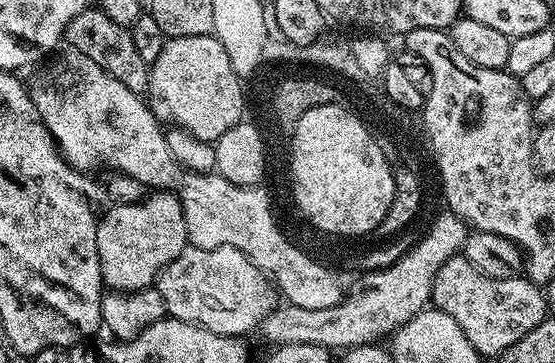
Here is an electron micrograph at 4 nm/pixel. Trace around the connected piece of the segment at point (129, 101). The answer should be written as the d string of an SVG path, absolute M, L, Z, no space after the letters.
M66 52L48 60L29 81L29 88L39 117L59 146L59 154L78 173L91 175L94 169L107 168L139 180L148 190L173 191L185 211L187 239L194 248L233 247L241 251L273 278L284 302L310 309L337 305L341 283L299 256L294 240L272 224L264 200L266 188L234 185L214 171L188 173L173 159L164 126L140 94L129 91L121 79L97 67L93 59Z

